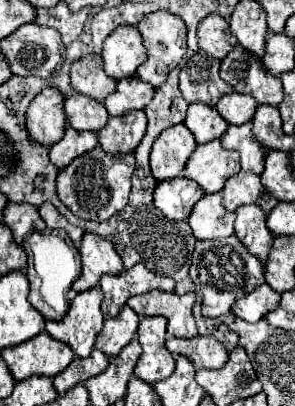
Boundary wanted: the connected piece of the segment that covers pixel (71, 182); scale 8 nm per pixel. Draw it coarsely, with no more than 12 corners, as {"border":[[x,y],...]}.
{"border":[[99,145],[57,177],[65,207],[107,221],[127,205],[135,155]]}

